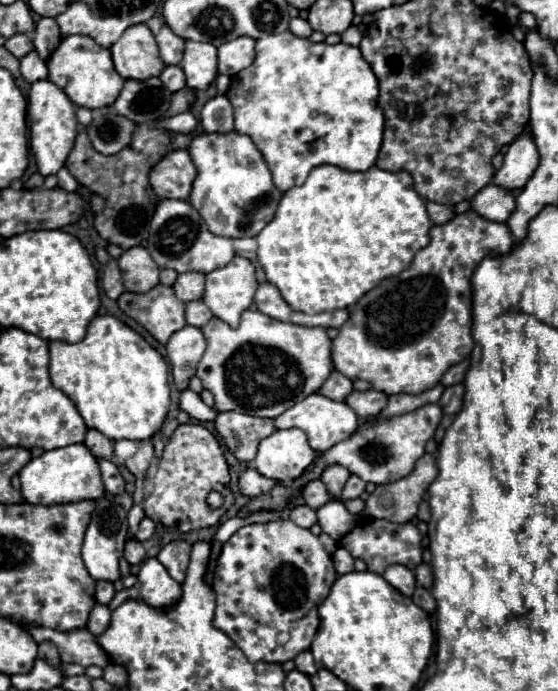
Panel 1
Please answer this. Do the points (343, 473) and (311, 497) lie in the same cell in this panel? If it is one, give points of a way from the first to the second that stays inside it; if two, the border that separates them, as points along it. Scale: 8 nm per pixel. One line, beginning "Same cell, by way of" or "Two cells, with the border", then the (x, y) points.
Two cells, with the border (320, 479), (325, 483), (327, 490), (334, 497), (339, 498)

